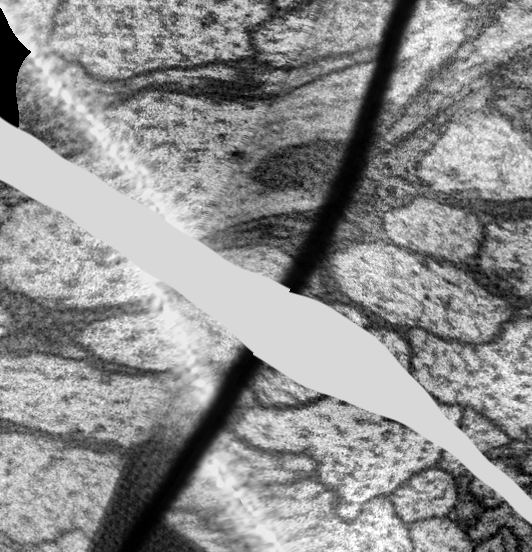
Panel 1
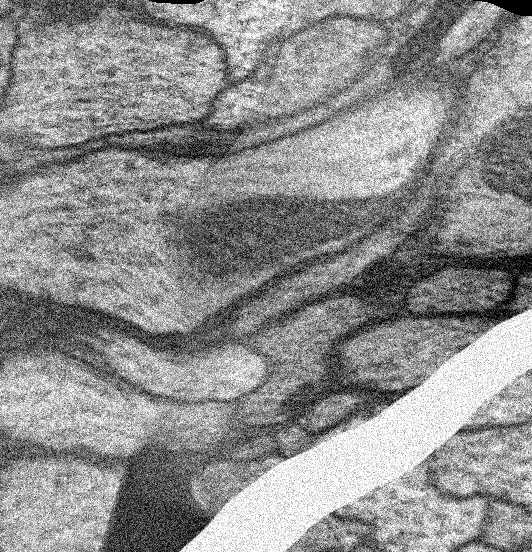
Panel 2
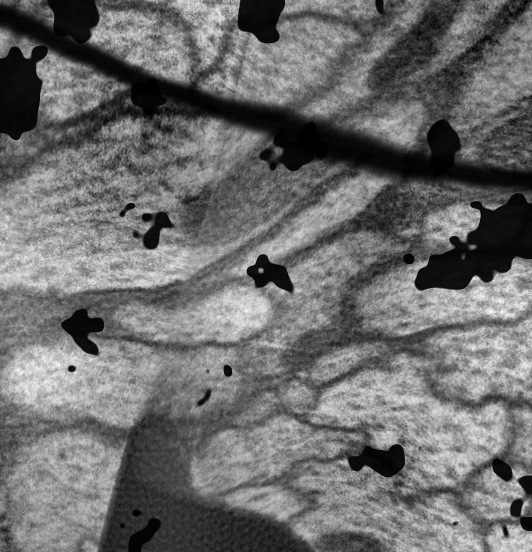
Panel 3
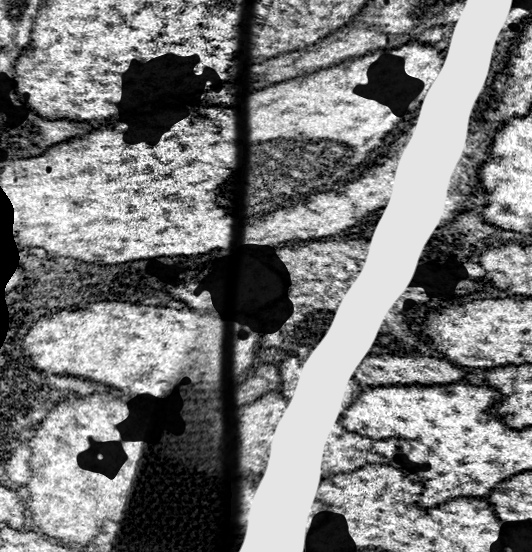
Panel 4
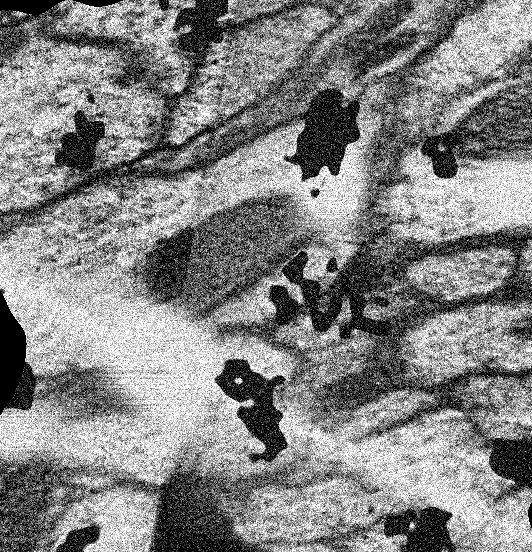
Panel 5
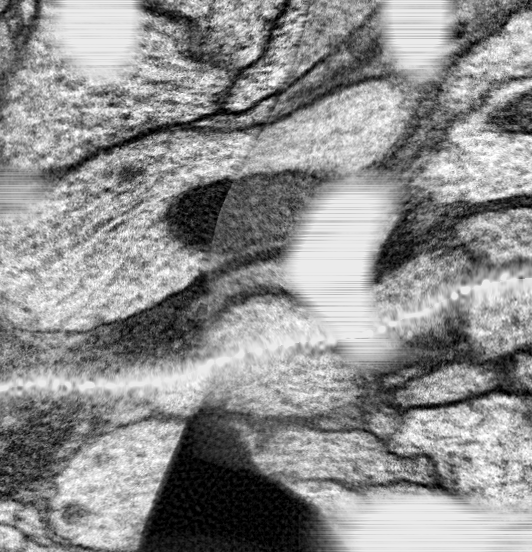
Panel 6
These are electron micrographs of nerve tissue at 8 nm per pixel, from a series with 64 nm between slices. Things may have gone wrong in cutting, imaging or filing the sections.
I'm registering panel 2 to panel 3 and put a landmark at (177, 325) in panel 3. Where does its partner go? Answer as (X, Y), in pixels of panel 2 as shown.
(179, 381)

